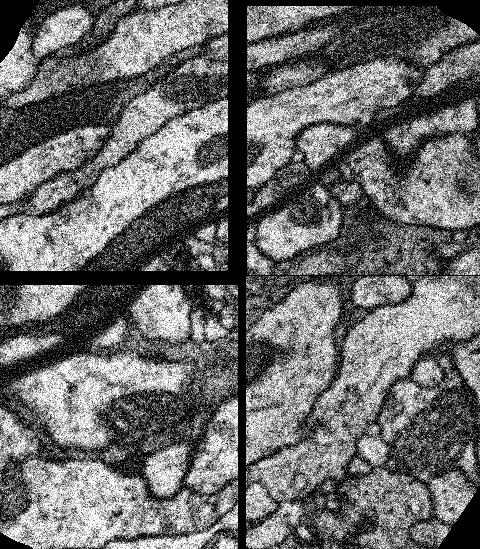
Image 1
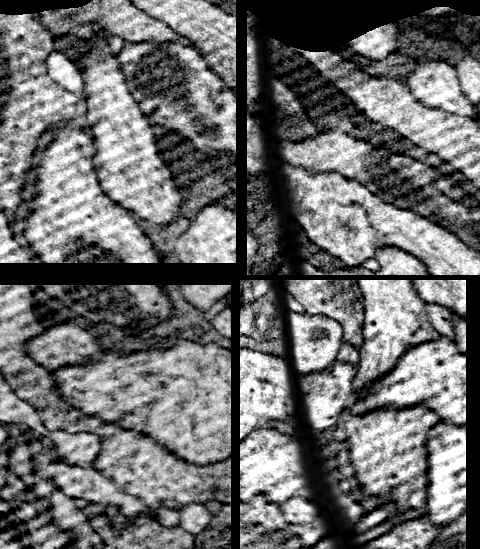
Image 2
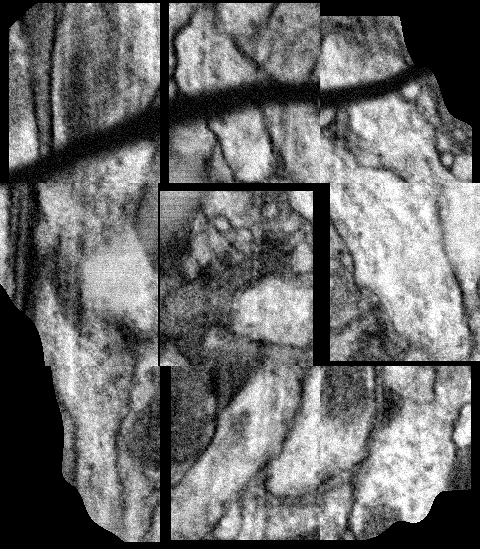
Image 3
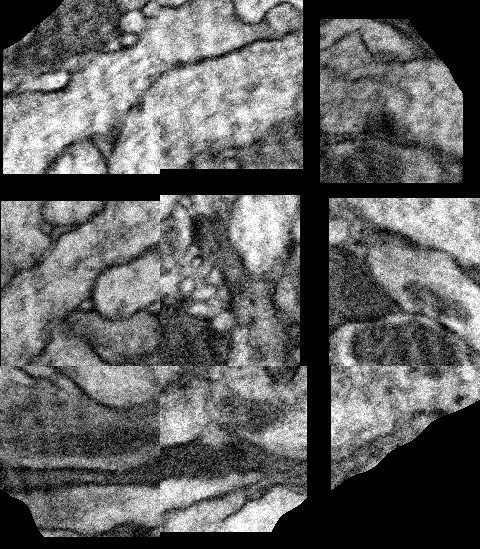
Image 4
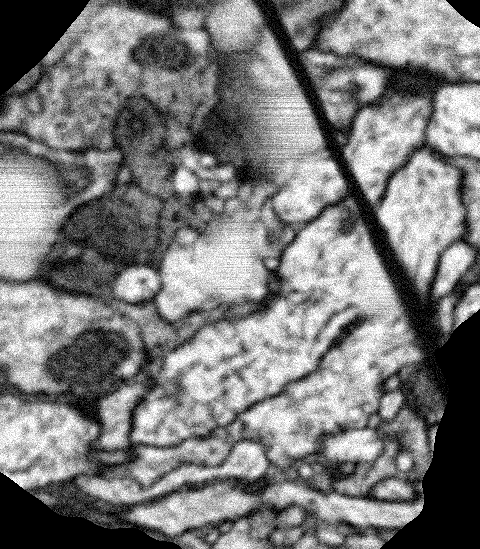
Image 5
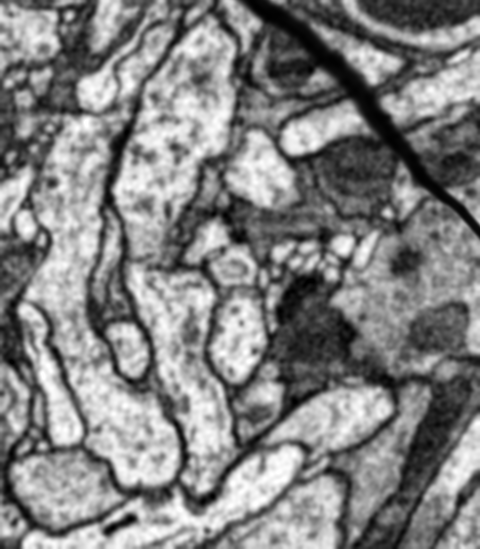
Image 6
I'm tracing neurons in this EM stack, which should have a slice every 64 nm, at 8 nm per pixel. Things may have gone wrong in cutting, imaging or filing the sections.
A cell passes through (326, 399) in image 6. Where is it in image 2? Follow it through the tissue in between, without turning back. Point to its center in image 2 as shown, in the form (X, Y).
(396, 318)

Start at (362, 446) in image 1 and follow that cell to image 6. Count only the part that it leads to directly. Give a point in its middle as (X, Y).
(25, 225)

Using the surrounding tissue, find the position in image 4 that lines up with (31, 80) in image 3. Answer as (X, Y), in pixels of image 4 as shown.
(26, 488)

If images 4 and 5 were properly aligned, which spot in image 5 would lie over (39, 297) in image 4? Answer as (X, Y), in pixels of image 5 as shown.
(375, 162)

